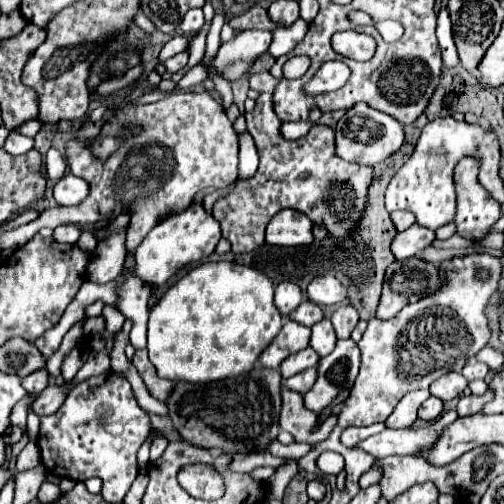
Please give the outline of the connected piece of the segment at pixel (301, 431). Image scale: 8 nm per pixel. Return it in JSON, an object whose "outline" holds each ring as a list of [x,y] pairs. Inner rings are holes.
{"outline":[[[283,388],[283,408],[281,408],[281,428],[293,434],[297,442],[315,444],[326,440],[337,423],[337,415],[331,415],[328,421],[322,424],[320,432],[311,432],[317,422],[317,414],[307,410],[303,404],[303,394]],[[323,425],[326,426],[324,430]]]}

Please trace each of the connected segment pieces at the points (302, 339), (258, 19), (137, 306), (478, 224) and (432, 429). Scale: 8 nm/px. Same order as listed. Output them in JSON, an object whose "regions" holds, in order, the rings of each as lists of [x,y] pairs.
{"regions":[[[[287,320],[275,340],[261,352],[259,362],[265,368],[279,368],[281,362],[295,352],[301,352],[309,346],[311,330],[299,322]]],[[[253,6],[245,14],[235,16],[229,22],[237,30],[249,30],[249,28],[263,28],[263,30],[275,30],[279,24],[273,24],[273,20],[267,16],[267,8],[263,6]]],[[[127,276],[127,280],[123,284],[119,284],[119,288],[117,288],[115,308],[119,308],[119,312],[133,322],[129,340],[135,348],[145,346],[147,318],[149,318],[149,312],[147,312],[149,292],[151,292],[151,288],[135,276]]],[[[463,156],[455,166],[455,226],[459,236],[473,240],[485,238],[489,228],[501,218],[501,204],[489,196],[477,178],[479,166],[481,162],[475,156]]],[[[447,410],[443,412],[443,416],[429,424],[427,428],[403,428],[403,430],[383,430],[375,436],[369,436],[367,440],[359,442],[355,448],[361,448],[365,452],[369,452],[375,458],[385,458],[385,456],[393,456],[393,454],[401,454],[401,456],[413,456],[415,452],[419,452],[419,448],[425,448],[427,444],[433,444],[435,438],[439,436],[439,432],[457,418],[457,410]]]]}

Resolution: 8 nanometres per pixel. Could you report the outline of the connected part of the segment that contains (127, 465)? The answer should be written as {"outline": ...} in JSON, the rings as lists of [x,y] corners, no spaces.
{"outline":[[[107,372],[79,382],[57,412],[41,416],[37,446],[41,464],[51,474],[71,480],[101,478],[103,498],[121,502],[139,472],[135,456],[149,432],[151,418],[137,404],[131,384],[115,372]]]}

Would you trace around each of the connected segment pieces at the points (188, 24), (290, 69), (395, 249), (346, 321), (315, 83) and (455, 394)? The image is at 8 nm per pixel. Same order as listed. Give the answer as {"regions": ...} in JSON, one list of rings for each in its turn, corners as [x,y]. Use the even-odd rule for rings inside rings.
{"regions":[[[[193,8],[185,14],[185,20],[181,22],[183,34],[197,34],[203,26],[203,12],[199,8]]],[[[295,56],[286,62],[283,75],[288,78],[292,76],[293,79],[300,78],[308,70],[310,64],[311,61],[307,56]]],[[[413,224],[411,228],[399,232],[391,240],[391,252],[393,252],[395,260],[405,260],[405,258],[415,256],[421,250],[425,250],[433,240],[435,240],[435,232],[433,230],[423,228],[419,224]]],[[[345,304],[345,306],[339,306],[333,316],[331,316],[331,322],[335,326],[335,332],[337,332],[337,338],[349,338],[355,324],[359,322],[359,314],[357,310],[351,306],[351,304]]],[[[337,60],[323,62],[321,68],[315,72],[315,76],[303,86],[303,92],[309,96],[333,92],[339,90],[347,80],[349,80],[349,68],[343,62]]],[[[449,372],[447,376],[441,376],[439,380],[435,380],[435,382],[431,384],[431,394],[437,396],[437,398],[441,398],[443,402],[449,402],[449,400],[453,400],[453,398],[459,398],[459,396],[465,392],[467,384],[469,384],[469,382],[465,380],[463,374],[459,374],[459,372]]]]}

